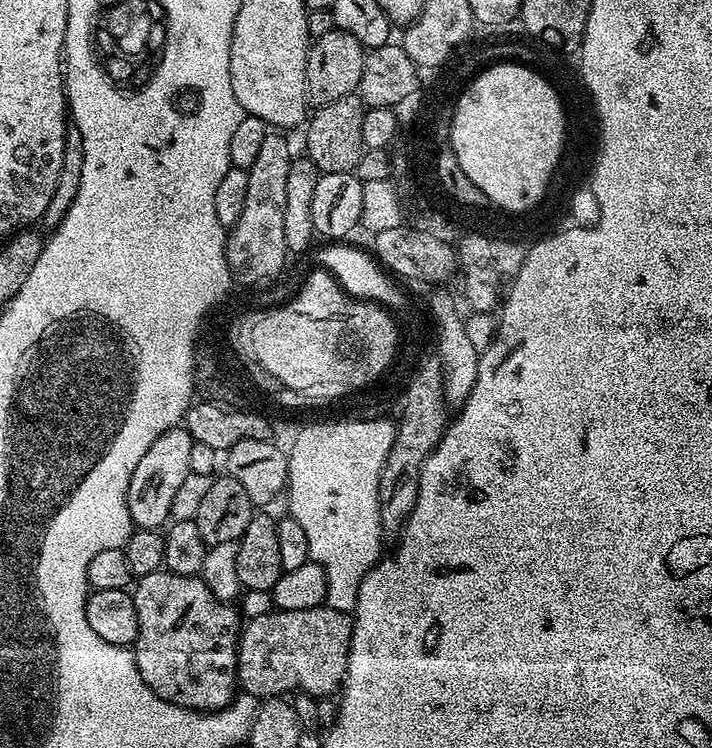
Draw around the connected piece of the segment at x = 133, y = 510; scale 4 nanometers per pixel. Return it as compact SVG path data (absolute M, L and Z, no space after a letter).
M183 426L171 428L152 443L150 450L146 450L146 458L142 458L138 466L134 466L134 474L127 482L128 509L136 528L159 529L169 523L174 494L178 494L178 486L186 482L190 472L190 450L193 443L187 428Z

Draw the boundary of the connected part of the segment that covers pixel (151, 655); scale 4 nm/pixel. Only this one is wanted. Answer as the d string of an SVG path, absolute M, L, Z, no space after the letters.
M167 570L139 577L131 594L134 610L138 610L134 655L142 682L146 682L158 698L192 712L217 712L231 704L238 692L236 645L242 631L241 613L231 603L216 600L200 576L183 576Z

